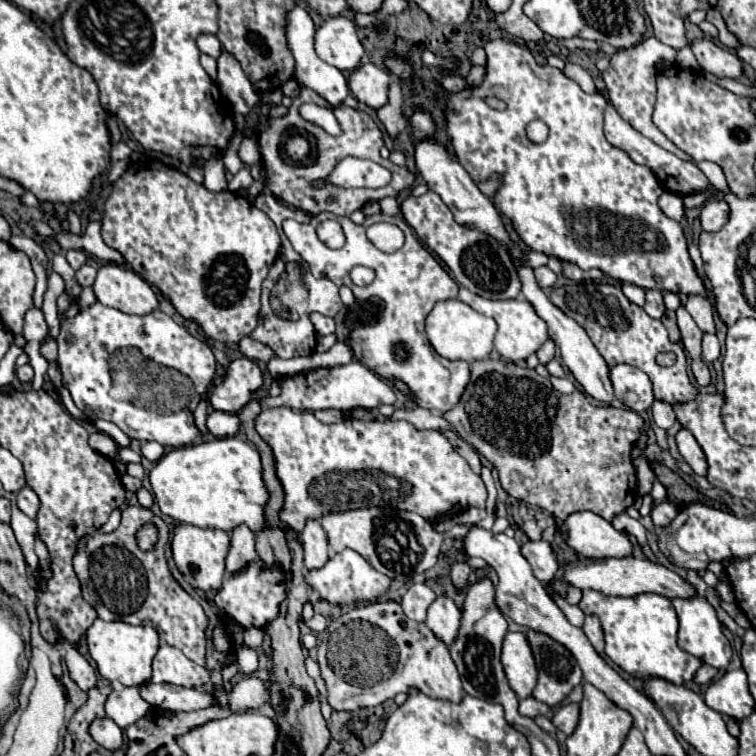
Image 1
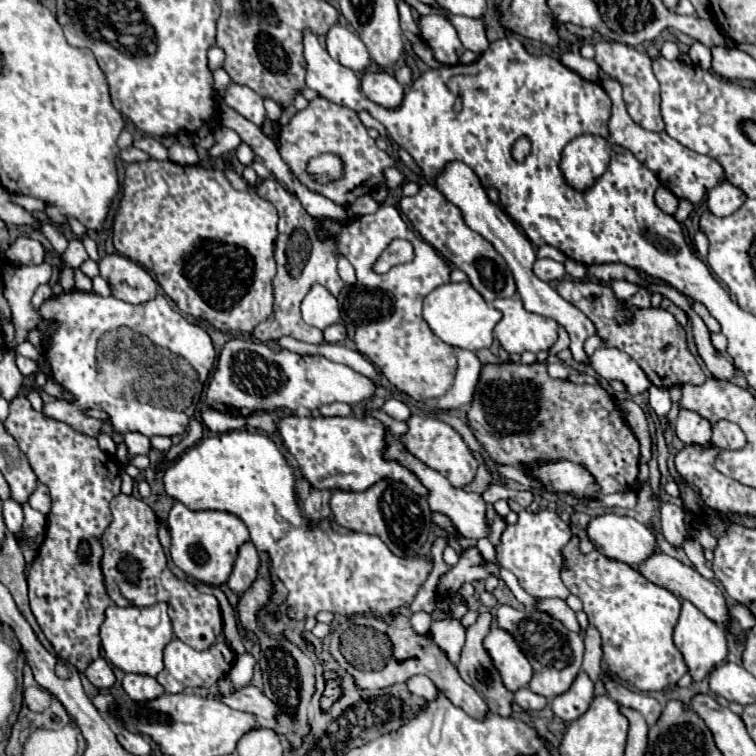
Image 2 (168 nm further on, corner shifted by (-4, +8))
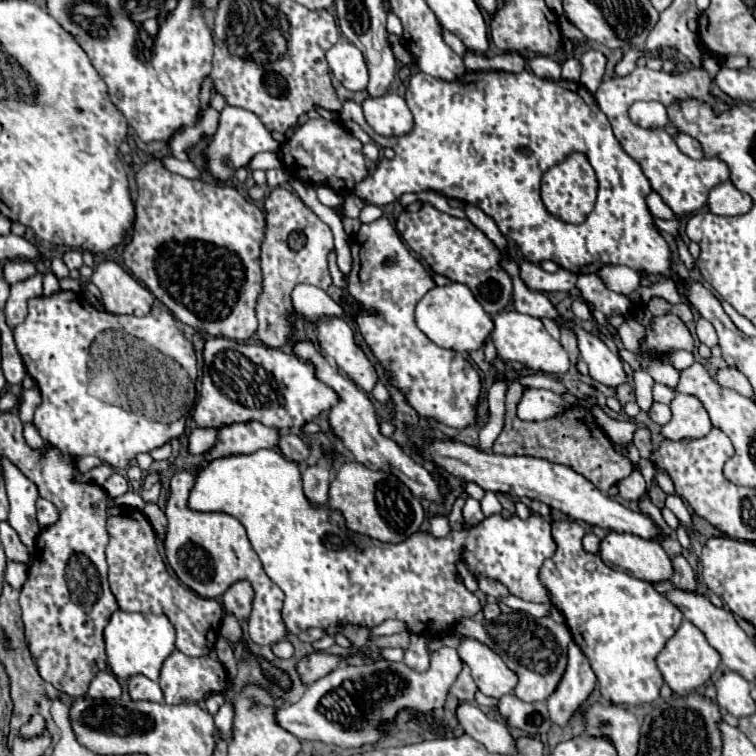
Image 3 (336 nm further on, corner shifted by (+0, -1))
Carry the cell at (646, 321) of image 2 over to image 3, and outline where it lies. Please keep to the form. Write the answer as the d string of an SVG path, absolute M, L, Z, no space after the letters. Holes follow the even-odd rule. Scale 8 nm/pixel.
M666 313L662 317L654 317L646 327L646 339L642 347L650 349L652 357L660 357L670 349L694 349L694 337L680 317L674 313Z

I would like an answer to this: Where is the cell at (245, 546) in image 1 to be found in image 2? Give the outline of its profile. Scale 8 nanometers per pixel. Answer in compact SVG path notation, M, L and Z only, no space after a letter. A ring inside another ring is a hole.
M248 540L248 542L244 542L244 544L238 548L238 556L236 556L232 574L230 574L230 578L228 578L230 590L234 590L234 592L244 592L244 590L256 580L258 566L260 566L258 550L256 550L256 546Z

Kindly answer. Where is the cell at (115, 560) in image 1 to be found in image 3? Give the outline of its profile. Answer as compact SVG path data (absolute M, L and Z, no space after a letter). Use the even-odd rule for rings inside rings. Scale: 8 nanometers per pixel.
M110 507L108 509L108 533L110 541L106 547L108 557L108 581L110 589L122 611L140 611L166 615L176 629L176 649L188 657L202 657L214 649L218 639L222 607L214 599L204 599L192 589L182 585L176 577L166 571L162 555L156 543L156 531L148 517L132 507Z

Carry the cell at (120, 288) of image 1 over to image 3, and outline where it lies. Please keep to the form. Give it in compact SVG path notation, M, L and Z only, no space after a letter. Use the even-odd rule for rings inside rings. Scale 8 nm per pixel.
M102 261L90 277L90 283L102 291L108 313L144 317L152 309L154 295L114 261Z

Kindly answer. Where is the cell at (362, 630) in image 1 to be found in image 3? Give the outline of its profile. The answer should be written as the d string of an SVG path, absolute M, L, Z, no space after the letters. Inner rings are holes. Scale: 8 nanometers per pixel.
M462 703L458 707L458 721L462 723L464 731L482 743L490 753L498 755L516 755L518 749L514 745L514 737L508 733L504 723L498 723L486 717L478 707L470 703Z

